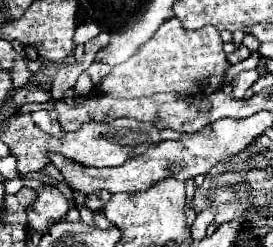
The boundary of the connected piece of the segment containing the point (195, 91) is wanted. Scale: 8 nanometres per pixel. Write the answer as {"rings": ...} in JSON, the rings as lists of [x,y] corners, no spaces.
{"rings":[[[178,18],[166,20],[156,34],[138,48],[138,52],[112,68],[104,80],[94,86],[94,92],[110,98],[136,98],[152,96],[158,92],[176,92],[184,96],[206,96],[206,92],[218,90],[224,84],[226,72],[232,64],[222,50],[220,32],[214,26],[188,30]]]}

